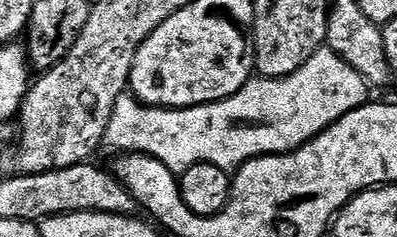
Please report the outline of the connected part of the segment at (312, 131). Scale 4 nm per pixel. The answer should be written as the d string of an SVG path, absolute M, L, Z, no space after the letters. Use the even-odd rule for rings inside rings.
M324 46L290 76L283 76L281 80L252 78L236 94L195 108L149 108L132 94L123 94L116 98L116 106L112 106L112 118L108 122L104 144L107 149L115 148L118 154L139 152L156 158L167 173L180 174L197 164L220 166L225 172L233 173L257 156L283 156L286 152L295 152L328 126L344 118L344 114L367 103L366 92L366 79L356 74L344 58Z

